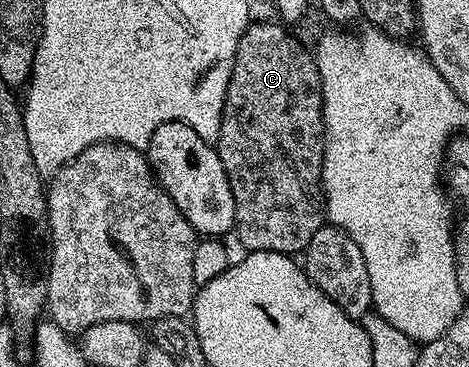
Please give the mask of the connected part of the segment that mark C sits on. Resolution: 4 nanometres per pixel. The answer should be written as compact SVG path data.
M251 20L250 26L244 31L236 49L236 59L232 67L232 79L228 79L228 91L224 99L224 111L220 119L220 135L216 148L220 159L224 163L224 171L228 175L228 183L232 187L234 196L234 227L233 232L238 233L238 241L243 245L243 250L251 253L272 251L287 255L301 254L312 243L312 235L327 220L326 195L322 191L322 151L326 136L326 124L322 122L322 80L318 63L313 52L310 53L289 33L281 24L273 25L270 21Z

